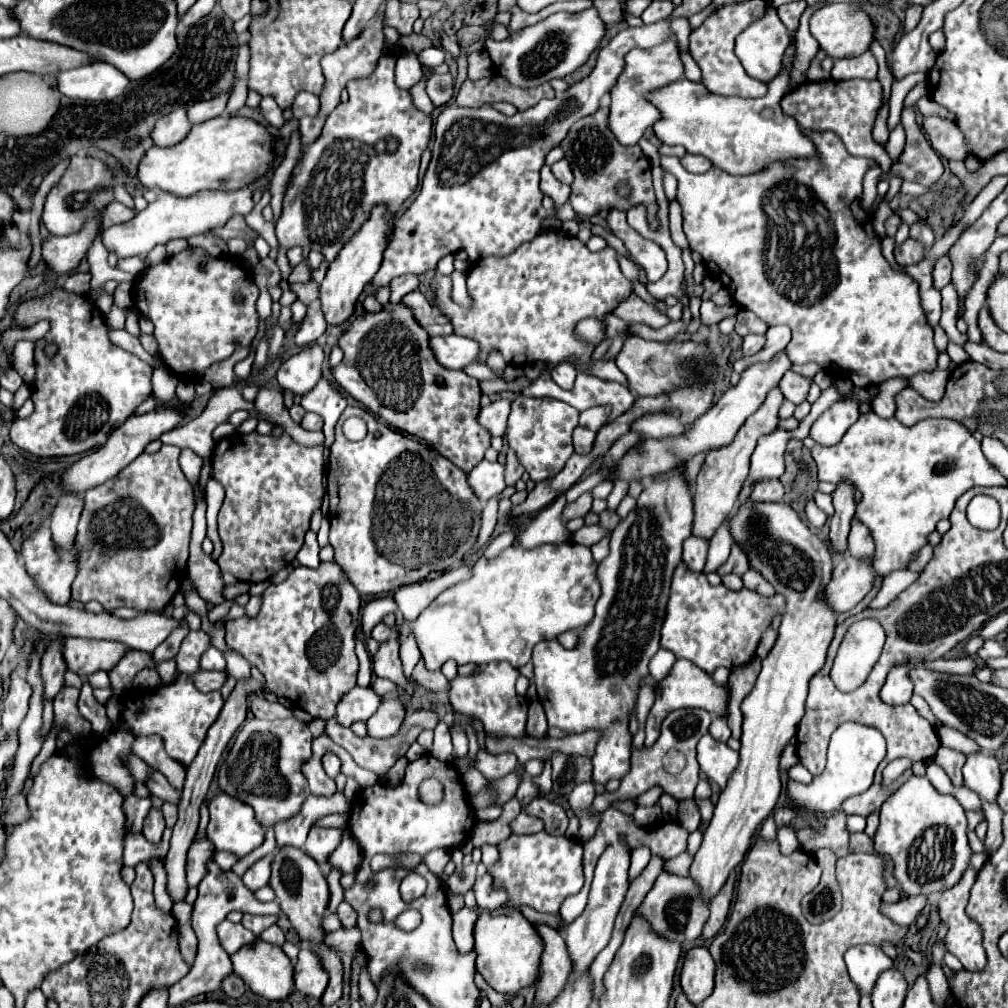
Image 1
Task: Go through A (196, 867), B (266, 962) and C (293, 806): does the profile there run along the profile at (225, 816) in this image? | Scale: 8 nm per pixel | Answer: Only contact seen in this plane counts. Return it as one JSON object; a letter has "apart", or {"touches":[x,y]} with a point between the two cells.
{"A":{"touches":[211,842]},"B":"apart","C":{"touches":[248,805]}}

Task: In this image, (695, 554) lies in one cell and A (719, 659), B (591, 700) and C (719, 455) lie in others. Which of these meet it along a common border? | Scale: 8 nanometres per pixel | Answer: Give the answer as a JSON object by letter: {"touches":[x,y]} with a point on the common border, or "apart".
{"A":{"touches":[690,568]},"B":{"touches":[681,546]},"C":{"touches":[699,537]}}

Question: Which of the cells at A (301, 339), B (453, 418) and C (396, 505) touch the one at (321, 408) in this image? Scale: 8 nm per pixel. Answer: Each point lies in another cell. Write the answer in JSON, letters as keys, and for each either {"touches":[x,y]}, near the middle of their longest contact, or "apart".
{"A":"apart","B":{"touches":[340,388]},"C":{"touches":[336,424]}}

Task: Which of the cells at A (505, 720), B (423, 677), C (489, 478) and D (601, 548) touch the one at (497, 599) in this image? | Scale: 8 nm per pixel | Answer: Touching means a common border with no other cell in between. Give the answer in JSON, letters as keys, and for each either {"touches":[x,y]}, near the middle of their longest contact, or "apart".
{"A":{"touches":[501,660]},"B":{"touches":[427,667]},"C":"apart","D":{"touches":[592,555]}}

